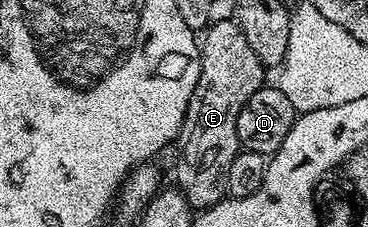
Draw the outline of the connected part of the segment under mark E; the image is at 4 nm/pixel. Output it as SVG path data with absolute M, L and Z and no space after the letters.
M237 20L207 25L200 37L200 48L200 79L196 79L182 132L176 138L177 144L182 144L176 185L194 211L211 209L227 196L228 167L232 167L232 159L240 152L236 119L240 119L240 107L267 84L268 73L267 66L256 59L248 39L244 39Z

